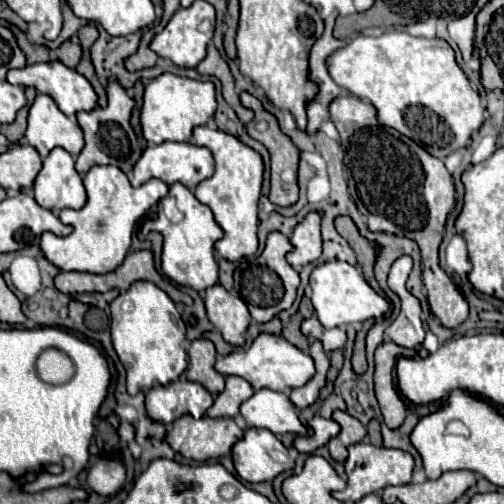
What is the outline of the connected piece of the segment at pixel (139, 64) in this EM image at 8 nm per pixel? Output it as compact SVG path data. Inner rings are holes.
M139 44L139 52L135 56L131 56L125 66L129 68L129 72L135 72L135 70L143 70L143 68L151 68L155 66L157 62L157 54L153 50L145 50L145 44Z

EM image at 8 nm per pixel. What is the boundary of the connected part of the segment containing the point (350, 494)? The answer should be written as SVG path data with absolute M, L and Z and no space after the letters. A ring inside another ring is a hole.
M359 442L349 446L349 456L345 462L345 474L347 474L347 488L341 492L333 492L333 496L341 502L359 502L363 496L383 490L385 486L401 486L411 482L413 474L413 456L403 450L389 450L389 448L377 448L367 442Z

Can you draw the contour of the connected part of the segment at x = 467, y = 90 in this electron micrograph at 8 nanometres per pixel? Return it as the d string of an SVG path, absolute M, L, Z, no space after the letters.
M422 19L422 37L415 38L407 32L383 32L381 36L357 36L347 42L343 48L335 50L327 58L327 68L331 78L351 94L359 98L367 98L375 110L377 118L383 126L395 128L403 136L411 138L415 144L425 148L429 154L437 158L445 158L451 152L465 148L471 134L481 128L485 122L485 108L481 104L479 92L469 84L467 76L455 62L453 48L435 36L435 25L430 19Z

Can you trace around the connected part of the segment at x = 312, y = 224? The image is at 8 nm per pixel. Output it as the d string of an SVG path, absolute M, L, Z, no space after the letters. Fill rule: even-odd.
M311 212L305 216L301 224L293 230L291 244L293 250L287 254L287 262L293 268L301 268L309 262L315 262L321 256L321 230L319 230L319 214Z

